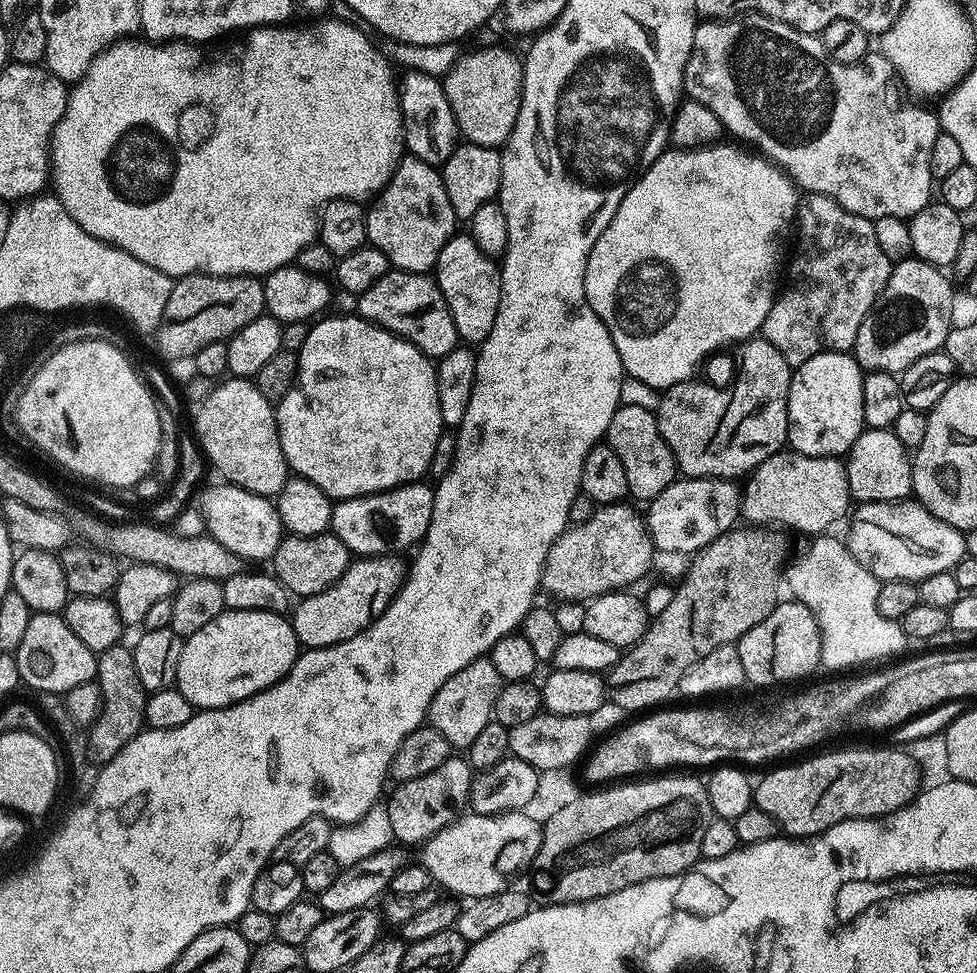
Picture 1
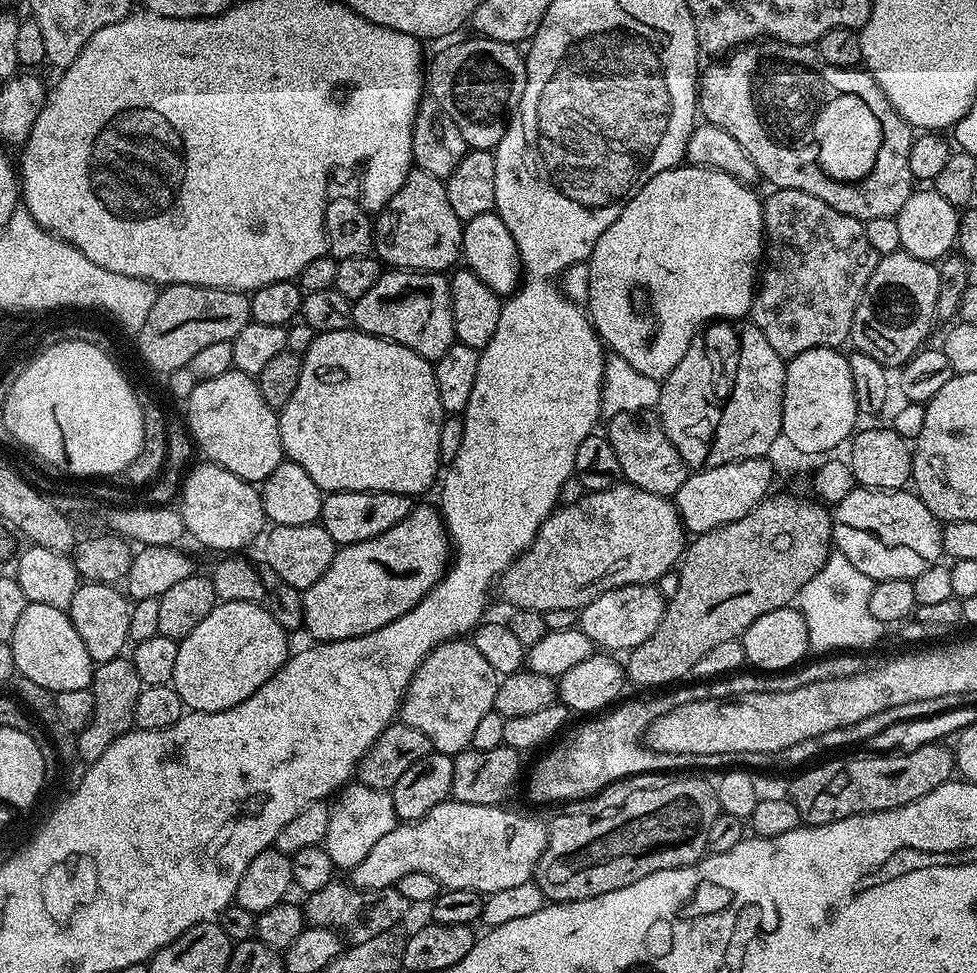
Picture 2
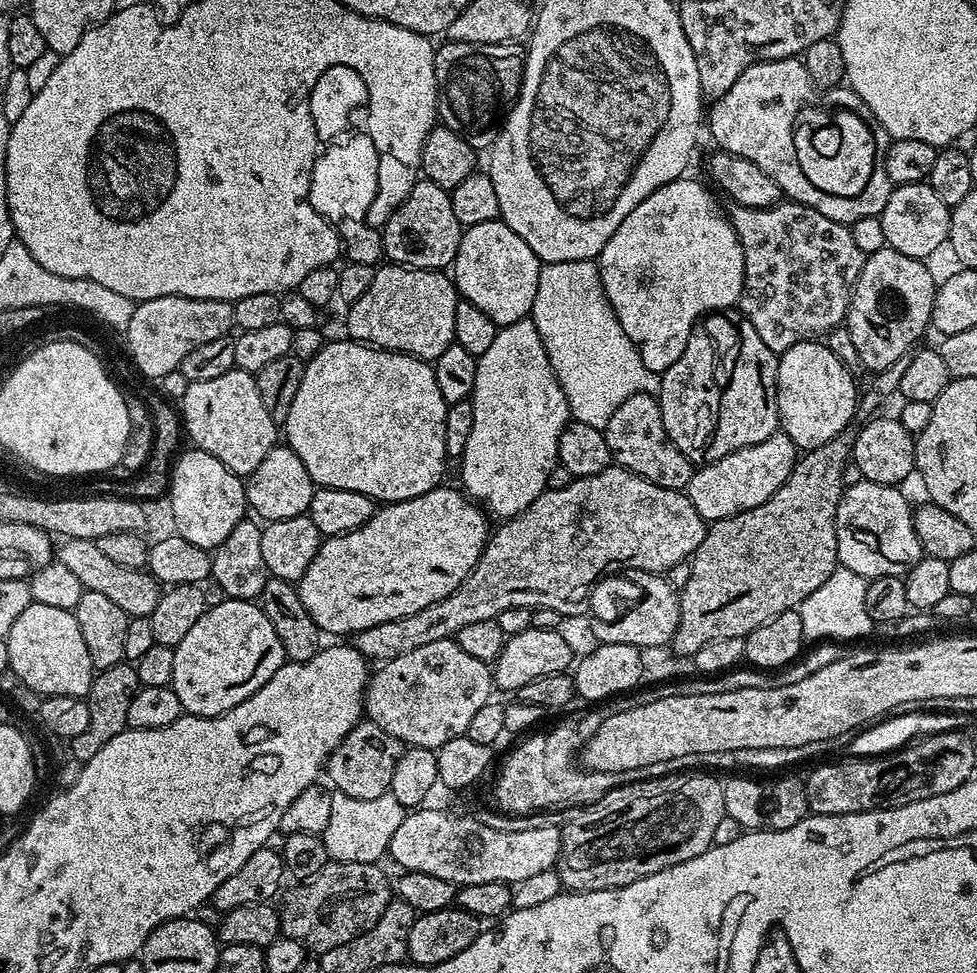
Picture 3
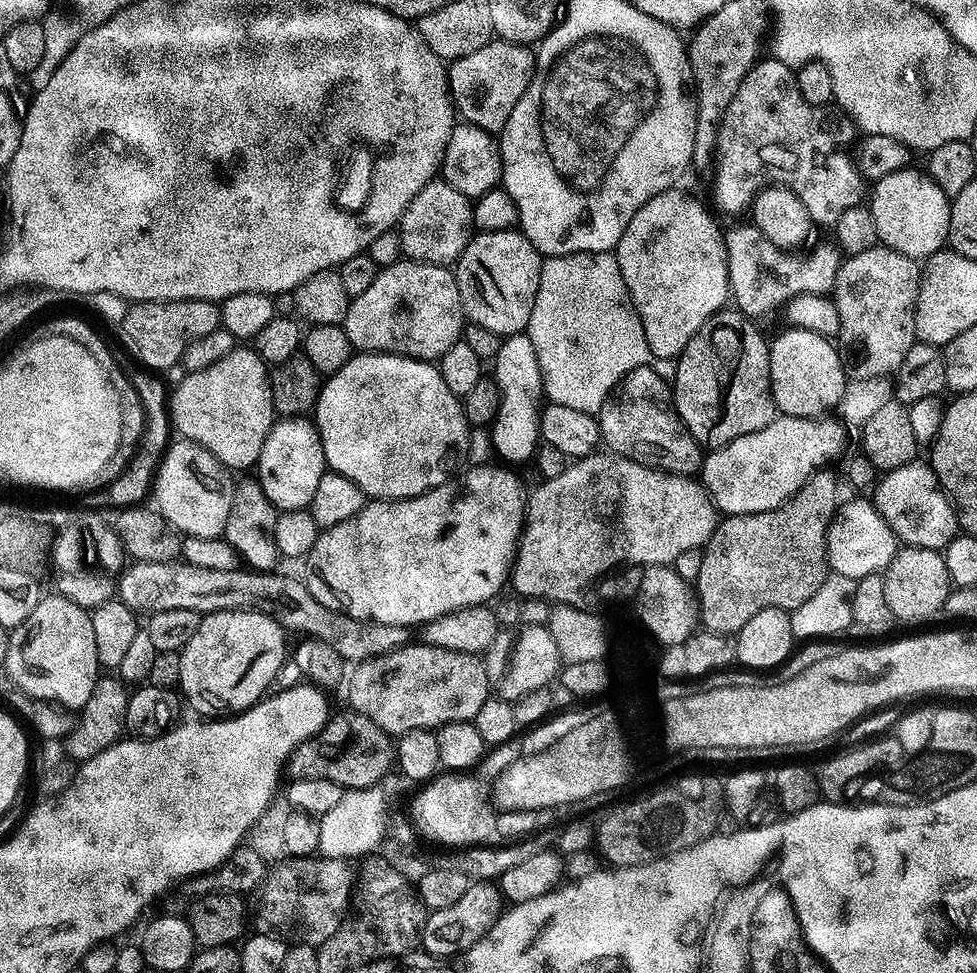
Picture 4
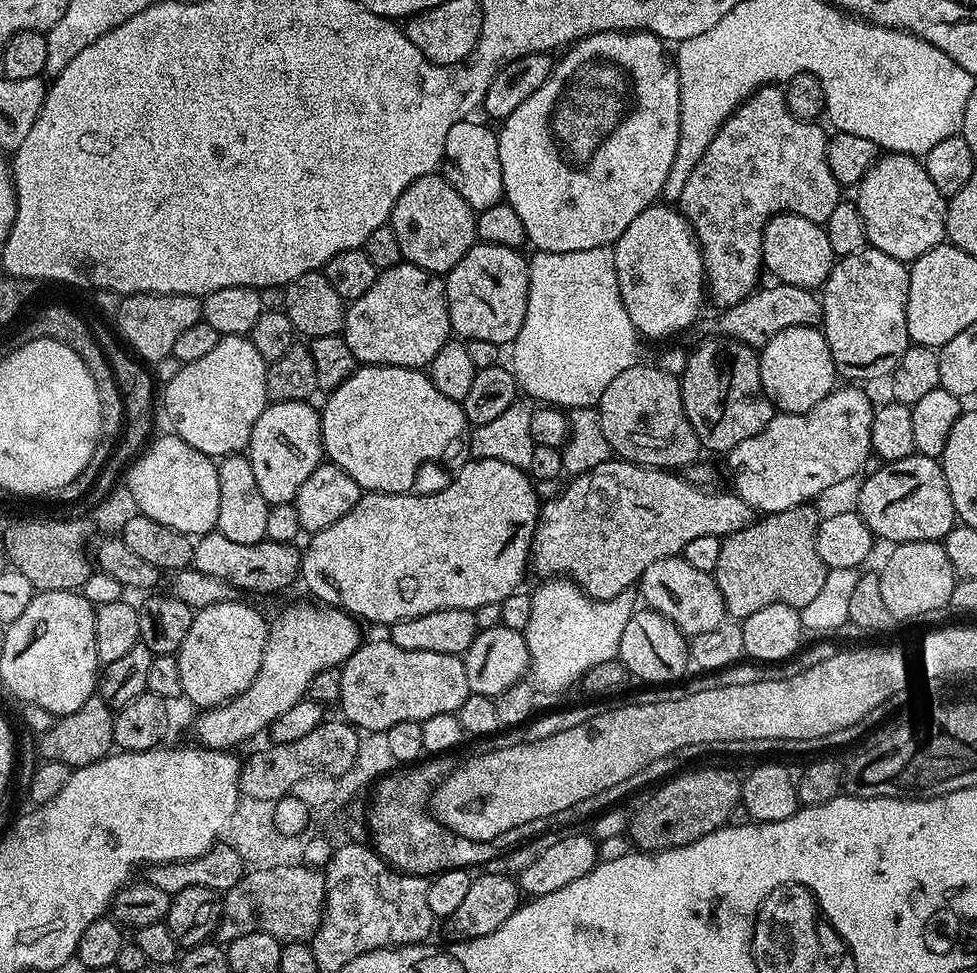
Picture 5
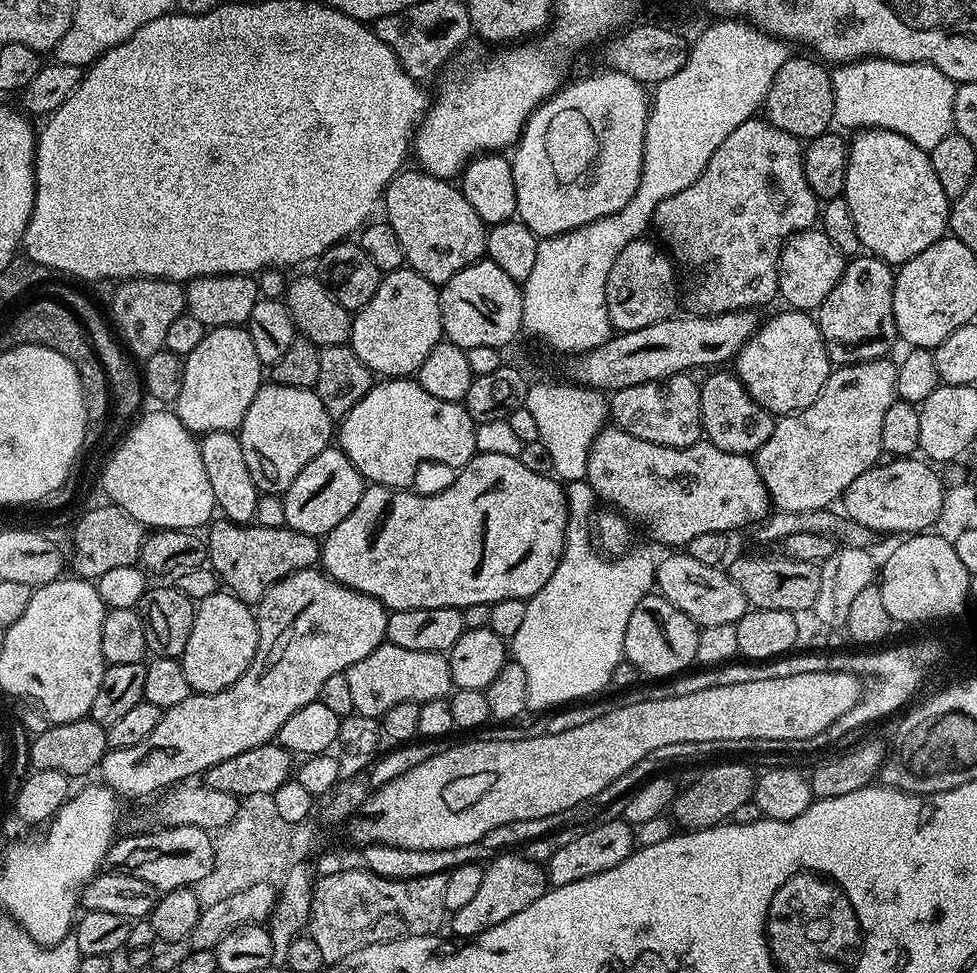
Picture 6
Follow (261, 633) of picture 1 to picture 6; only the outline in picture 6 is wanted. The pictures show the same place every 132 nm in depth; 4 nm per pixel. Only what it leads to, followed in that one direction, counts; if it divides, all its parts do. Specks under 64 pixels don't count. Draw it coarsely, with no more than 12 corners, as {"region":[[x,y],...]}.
{"region":[[227,590],[196,604],[182,663],[221,692],[258,650],[255,611]]}

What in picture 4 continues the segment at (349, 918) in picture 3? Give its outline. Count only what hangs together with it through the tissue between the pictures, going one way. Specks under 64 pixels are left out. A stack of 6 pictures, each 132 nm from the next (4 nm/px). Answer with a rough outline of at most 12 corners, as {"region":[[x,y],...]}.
{"region":[[288,858],[258,889],[256,932],[326,942],[349,919],[347,859]]}

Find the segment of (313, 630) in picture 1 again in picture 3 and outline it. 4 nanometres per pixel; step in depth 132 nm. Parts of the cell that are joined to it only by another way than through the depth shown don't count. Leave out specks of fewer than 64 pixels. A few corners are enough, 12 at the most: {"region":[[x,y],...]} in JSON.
{"region":[[441,486],[321,539],[298,582],[321,633],[418,614],[490,539]]}

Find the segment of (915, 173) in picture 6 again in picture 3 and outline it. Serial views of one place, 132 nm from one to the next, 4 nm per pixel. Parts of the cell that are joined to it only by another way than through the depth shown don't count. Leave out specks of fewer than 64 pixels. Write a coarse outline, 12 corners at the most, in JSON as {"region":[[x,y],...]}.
{"region":[[927,182],[893,187],[887,247],[915,260],[945,247],[950,208]]}

